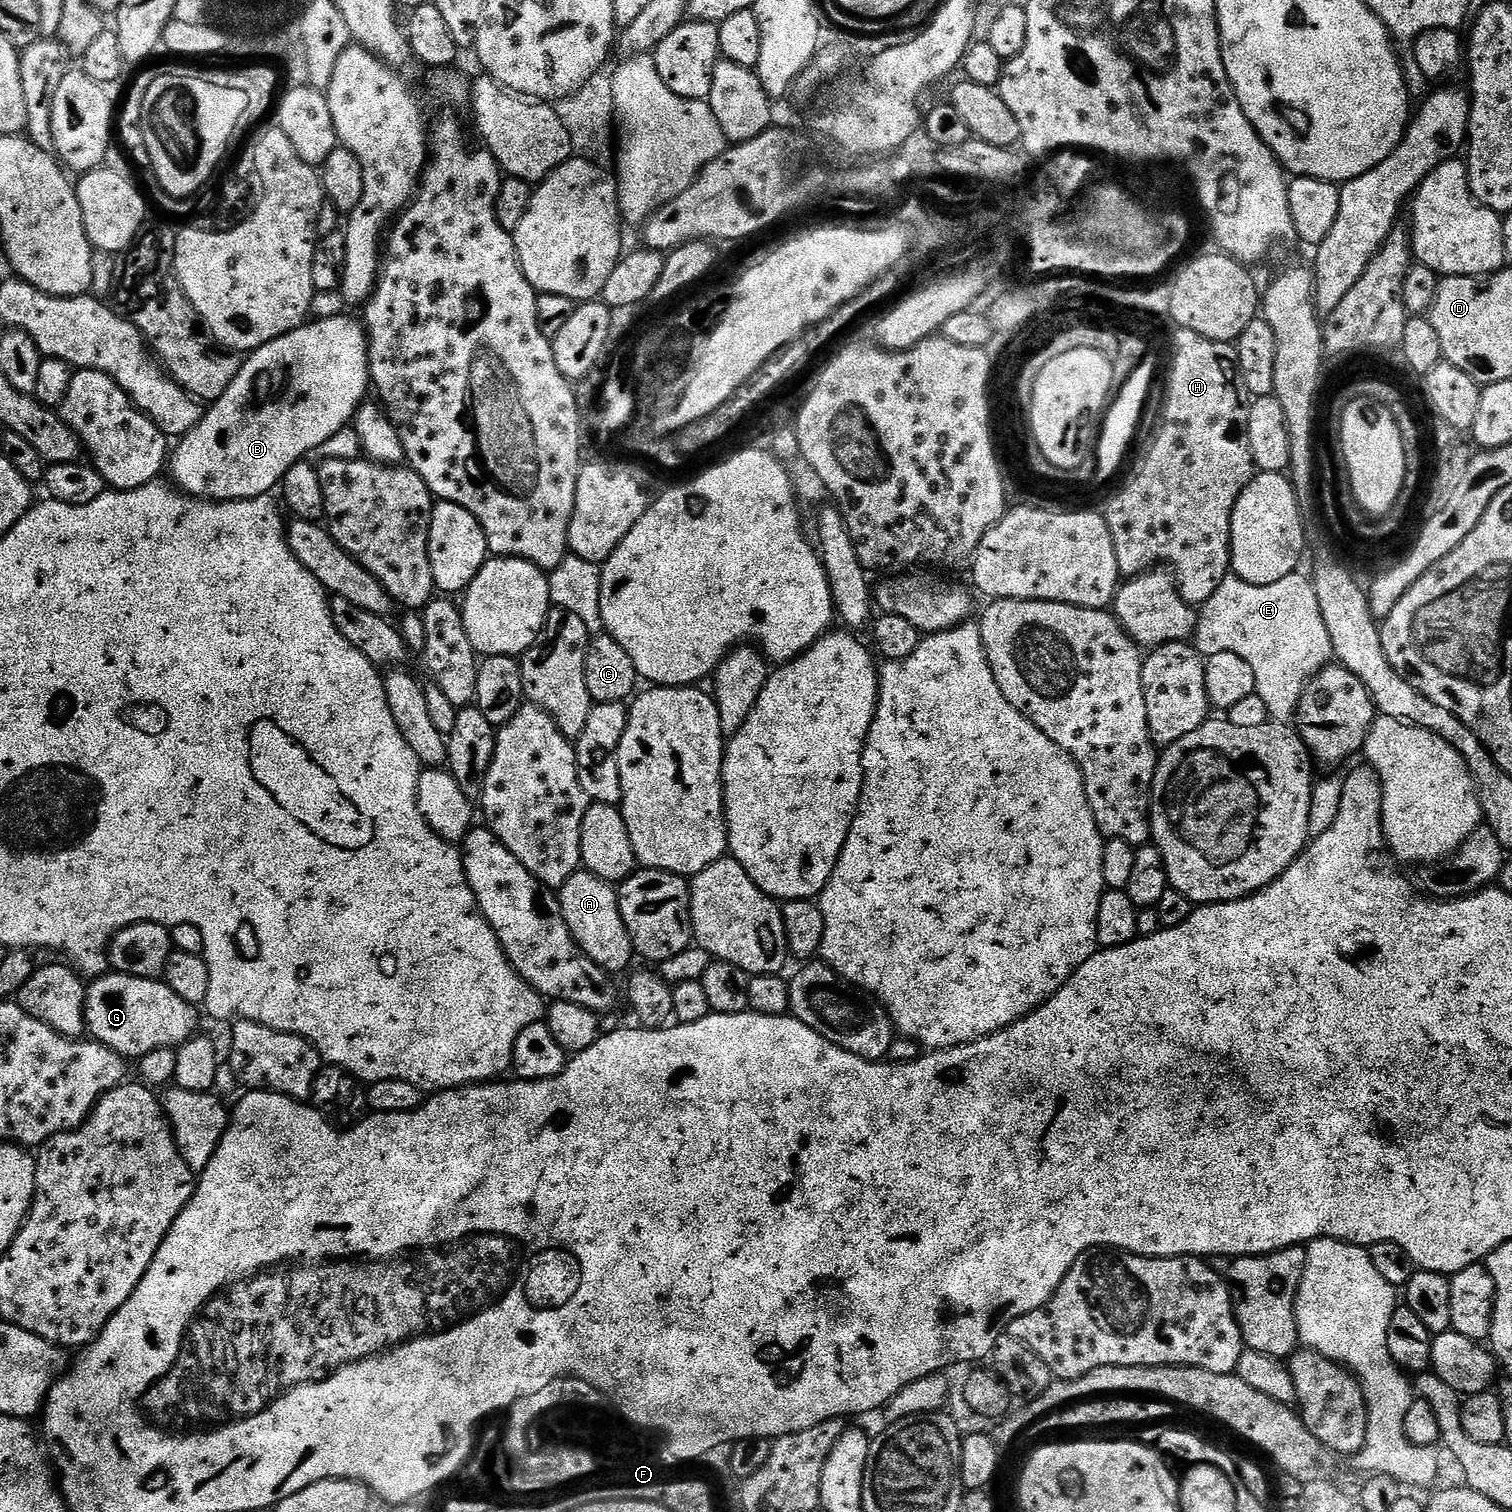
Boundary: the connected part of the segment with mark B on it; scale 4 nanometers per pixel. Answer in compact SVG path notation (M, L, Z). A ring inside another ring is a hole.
M328 316L325 320L313 319L311 322L305 322L292 332L286 333L285 336L274 338L274 342L266 342L266 346L257 348L241 363L238 374L234 382L220 395L217 400L205 411L203 418L198 422L196 428L190 429L186 435L179 437L177 446L170 456L170 472L172 468L171 479L175 487L181 492L187 492L189 496L197 497L201 500L245 500L246 498L258 498L259 496L269 495L273 490L272 487L279 485L284 476L299 460L311 457L311 452L323 449L324 443L338 430L349 427L353 423L356 412L360 405L365 403L364 396L370 392L372 384L372 362L370 359L370 345L368 343L368 333L365 332L363 323L359 319L351 320L348 316Z

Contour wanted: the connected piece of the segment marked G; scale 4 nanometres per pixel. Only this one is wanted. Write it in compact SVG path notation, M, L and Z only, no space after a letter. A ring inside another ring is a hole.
M105 974L93 979L84 994L87 1035L125 1058L139 1058L163 1048L179 1049L197 1035L196 1012L193 1005L182 1002L182 998L160 980Z

